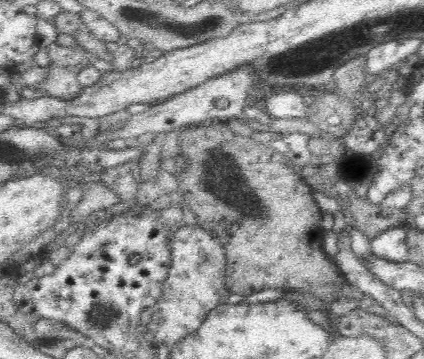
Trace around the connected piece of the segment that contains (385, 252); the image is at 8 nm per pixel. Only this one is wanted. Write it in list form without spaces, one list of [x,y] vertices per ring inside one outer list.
[[[401,226],[388,228],[370,240],[370,251],[374,256],[394,262],[408,259],[407,233]]]

